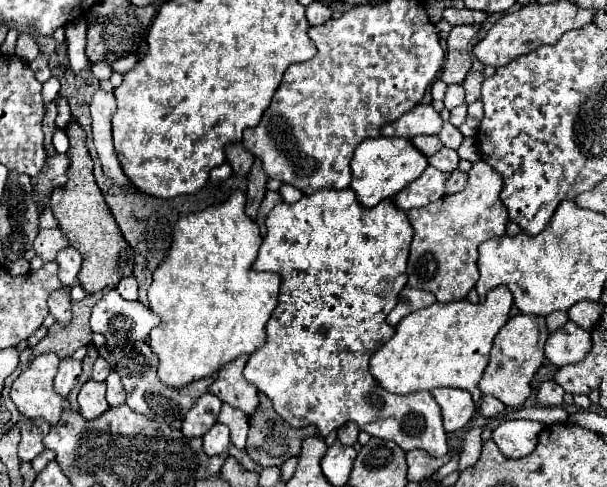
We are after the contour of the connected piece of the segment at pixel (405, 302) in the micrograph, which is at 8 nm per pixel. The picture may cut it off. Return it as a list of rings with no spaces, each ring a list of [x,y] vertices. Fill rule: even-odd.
[[[404,287],[398,295],[398,303],[396,307],[390,311],[388,315],[388,323],[392,327],[396,327],[400,323],[402,317],[406,317],[410,311],[416,311],[416,309],[422,309],[422,307],[428,307],[432,305],[436,299],[434,295],[430,295],[430,291],[422,291],[422,289],[412,289],[412,287]]]

